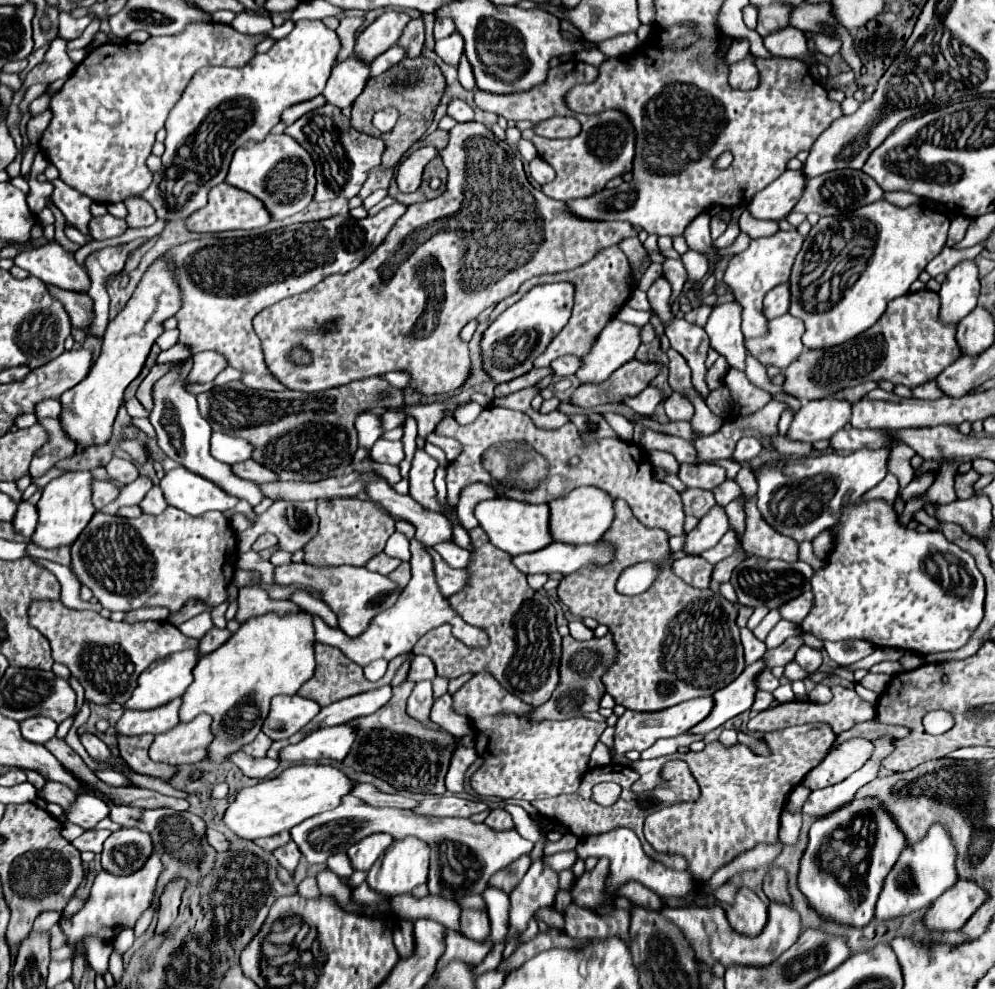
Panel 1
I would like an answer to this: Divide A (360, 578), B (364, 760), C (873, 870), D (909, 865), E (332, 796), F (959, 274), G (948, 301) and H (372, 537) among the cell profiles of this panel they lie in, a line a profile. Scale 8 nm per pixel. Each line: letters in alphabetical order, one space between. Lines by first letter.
A
B
C
D
E
F G
H

